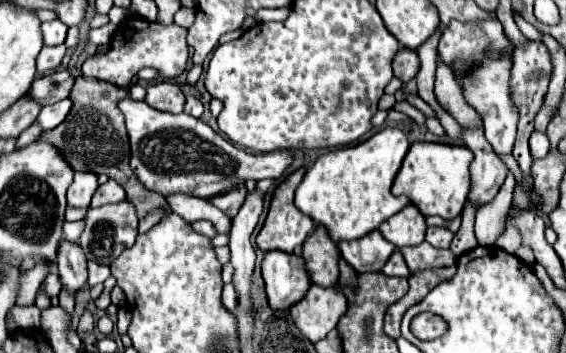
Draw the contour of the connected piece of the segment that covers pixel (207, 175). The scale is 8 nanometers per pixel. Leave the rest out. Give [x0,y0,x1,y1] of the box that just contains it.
[118,96,294,198]

